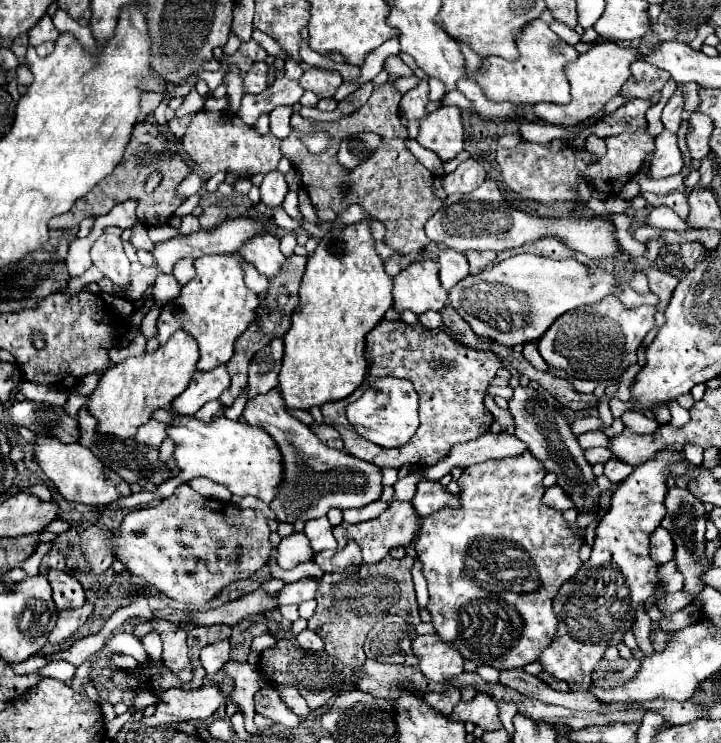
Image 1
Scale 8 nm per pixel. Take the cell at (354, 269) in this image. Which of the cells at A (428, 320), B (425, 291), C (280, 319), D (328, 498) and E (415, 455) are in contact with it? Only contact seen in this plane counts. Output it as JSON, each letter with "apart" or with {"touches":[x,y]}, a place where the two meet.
{"A":"apart","B":{"touches":[391,292]},"C":{"touches":[297,296]},"D":{"touches":[283,399]},"E":{"touches":[352,392]}}

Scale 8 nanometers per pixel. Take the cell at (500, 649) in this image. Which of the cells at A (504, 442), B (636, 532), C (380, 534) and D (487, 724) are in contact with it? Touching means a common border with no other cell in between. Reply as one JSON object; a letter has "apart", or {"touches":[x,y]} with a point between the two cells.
{"A":{"touches":[495,458]},"B":{"touches":[555,611]},"C":{"touches":[419,530]},"D":"apart"}

